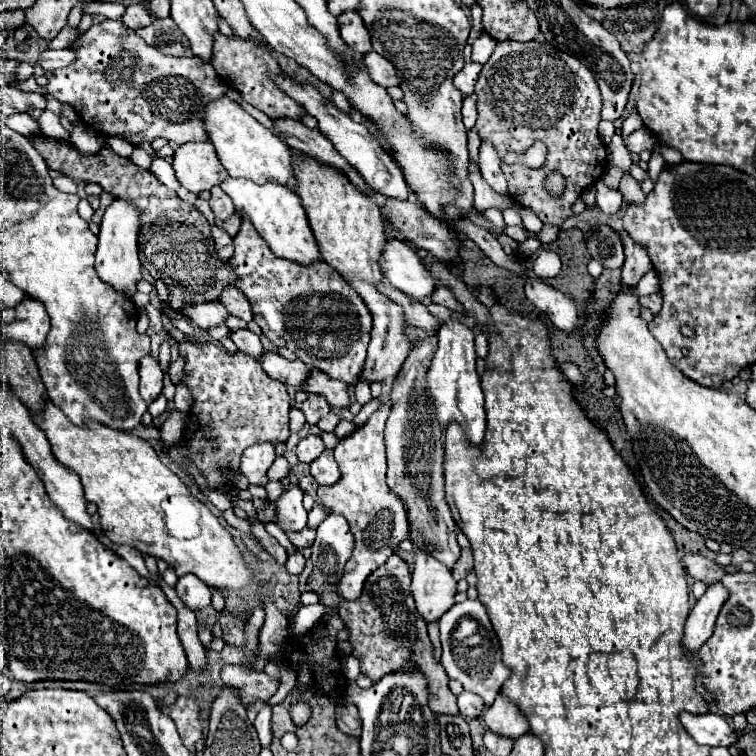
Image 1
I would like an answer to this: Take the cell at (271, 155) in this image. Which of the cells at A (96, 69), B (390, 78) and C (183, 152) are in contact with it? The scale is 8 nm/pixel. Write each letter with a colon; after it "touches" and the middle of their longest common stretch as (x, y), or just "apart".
A: touches (205, 116)
B: apart
C: touches (218, 157)

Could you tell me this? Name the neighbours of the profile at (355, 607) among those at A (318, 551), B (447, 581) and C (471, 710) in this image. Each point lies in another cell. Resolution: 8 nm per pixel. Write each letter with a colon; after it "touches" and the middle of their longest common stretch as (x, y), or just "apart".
A: touches (339, 607)
B: touches (414, 599)
C: touches (456, 705)

